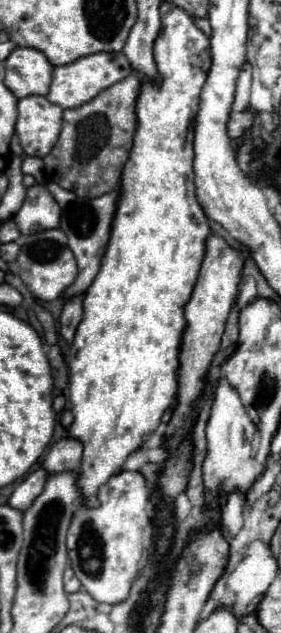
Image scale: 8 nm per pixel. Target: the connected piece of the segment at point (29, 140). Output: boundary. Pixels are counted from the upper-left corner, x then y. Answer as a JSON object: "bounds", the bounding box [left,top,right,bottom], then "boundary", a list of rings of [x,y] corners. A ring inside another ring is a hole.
{"bounds":[17,95,63,157],"boundary":[[[31,95],[19,99],[17,137],[25,155],[45,157],[57,143],[63,121],[63,109],[47,101],[47,97]]]}

